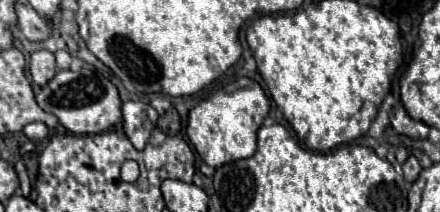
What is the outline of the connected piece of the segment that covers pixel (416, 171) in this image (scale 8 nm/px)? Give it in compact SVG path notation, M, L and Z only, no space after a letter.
M408 155L408 159L402 165L402 171L404 171L404 179L406 181L414 181L420 175L422 165L420 165L420 161L414 155Z

